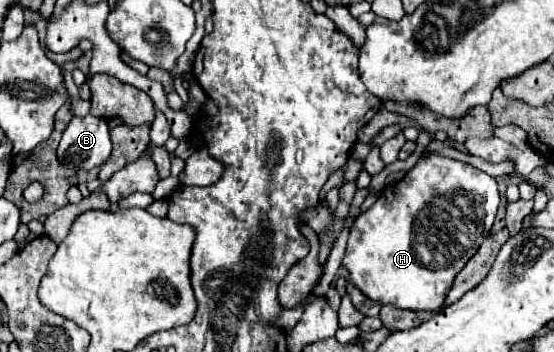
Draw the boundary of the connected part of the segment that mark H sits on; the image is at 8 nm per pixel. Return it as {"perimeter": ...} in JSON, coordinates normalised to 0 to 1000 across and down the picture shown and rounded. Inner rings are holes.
{"perimeter":[[[780,435],[773,446],[758,446],[755,463],[733,491],[726,520],[718,514],[704,531],[704,548],[708,554],[697,554],[697,537],[690,537],[682,571],[664,599],[643,616],[632,651],[632,679],[625,696],[617,759],[610,764],[610,787],[632,793],[661,844],[690,866],[708,861],[726,878],[791,889],[801,872],[805,832],[812,827],[819,787],[866,707],[870,685],[888,651],[903,577],[895,509],[852,474],[848,463]]]}

